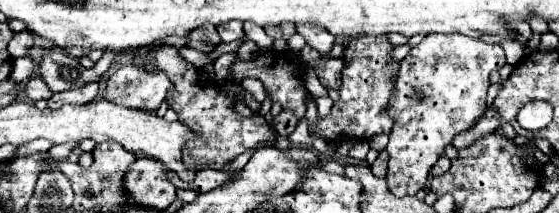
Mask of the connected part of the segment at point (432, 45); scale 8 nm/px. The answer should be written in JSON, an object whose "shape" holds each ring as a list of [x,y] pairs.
{"shape":[[[429,34],[409,54],[399,62],[399,74],[393,86],[393,94],[387,106],[387,114],[393,118],[393,128],[389,132],[389,166],[387,166],[387,184],[395,196],[413,196],[423,190],[429,178],[433,164],[443,156],[445,146],[453,138],[477,124],[477,120],[487,112],[487,88],[489,74],[507,64],[505,52],[499,44],[489,44],[483,40],[467,38],[461,34]]]}

